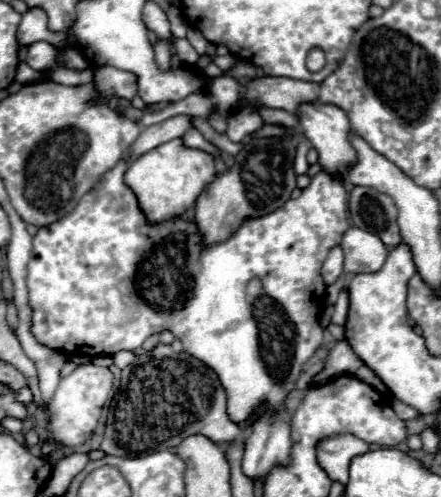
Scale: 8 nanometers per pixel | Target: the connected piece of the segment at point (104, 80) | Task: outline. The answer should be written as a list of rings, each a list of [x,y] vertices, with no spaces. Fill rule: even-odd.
[[[99,67],[95,71],[95,87],[101,93],[101,101],[109,101],[111,95],[133,99],[137,95],[137,79],[131,71],[121,71],[115,67]]]

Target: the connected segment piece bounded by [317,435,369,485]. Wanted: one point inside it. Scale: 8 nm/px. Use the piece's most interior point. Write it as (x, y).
(335, 454)

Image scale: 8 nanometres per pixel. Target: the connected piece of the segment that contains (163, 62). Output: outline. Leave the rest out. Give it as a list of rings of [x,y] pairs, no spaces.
[[[157,41],[155,45],[155,63],[161,71],[169,71],[171,69],[171,53],[165,41]]]

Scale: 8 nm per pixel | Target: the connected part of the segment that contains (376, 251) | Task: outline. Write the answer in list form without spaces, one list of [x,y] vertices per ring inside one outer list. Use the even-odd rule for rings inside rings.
[[[349,227],[345,231],[341,247],[345,253],[345,271],[349,273],[379,271],[389,253],[377,235],[359,227]]]

